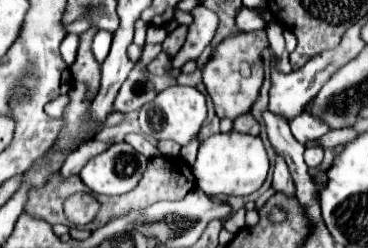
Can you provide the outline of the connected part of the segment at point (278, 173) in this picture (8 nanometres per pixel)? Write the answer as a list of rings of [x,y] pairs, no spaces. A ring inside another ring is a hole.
[[[276,155],[276,165],[274,165],[274,181],[272,181],[272,187],[276,191],[282,191],[286,195],[294,195],[296,187],[294,187],[294,179],[290,175],[290,169],[288,169],[288,163]]]

